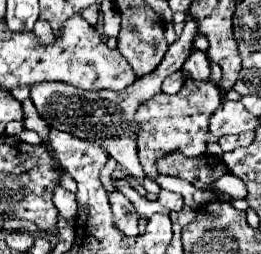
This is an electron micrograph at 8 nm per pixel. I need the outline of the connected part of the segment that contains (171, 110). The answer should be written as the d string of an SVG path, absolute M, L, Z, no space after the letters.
M187 78L183 88L175 94L157 94L157 98L151 98L137 110L137 122L139 122L139 136L137 136L137 148L139 148L139 160L145 170L145 190L159 194L161 186L155 182L159 176L155 160L159 156L165 156L169 152L180 150L185 156L197 157L203 155L207 148L207 126L209 126L209 116L217 110L221 102L219 90L211 82L197 82L193 78Z

